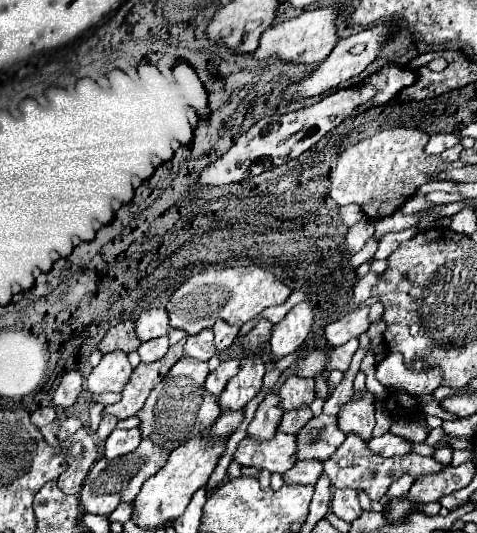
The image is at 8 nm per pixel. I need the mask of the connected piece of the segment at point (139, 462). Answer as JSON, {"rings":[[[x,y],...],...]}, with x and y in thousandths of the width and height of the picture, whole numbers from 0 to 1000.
{"rings":[[[300,824],[296,835],[258,854],[258,857],[245,857],[245,861],[208,861],[187,891],[178,895],[174,910],[170,910],[170,932],[166,932],[166,944],[174,951],[178,962],[199,962],[199,966],[229,966],[233,959],[241,959],[241,951],[249,944],[279,944],[300,902],[308,902],[317,891],[325,891],[350,865],[354,857],[354,846],[342,850],[342,842],[333,842],[329,835],[321,835],[312,824]]]}

